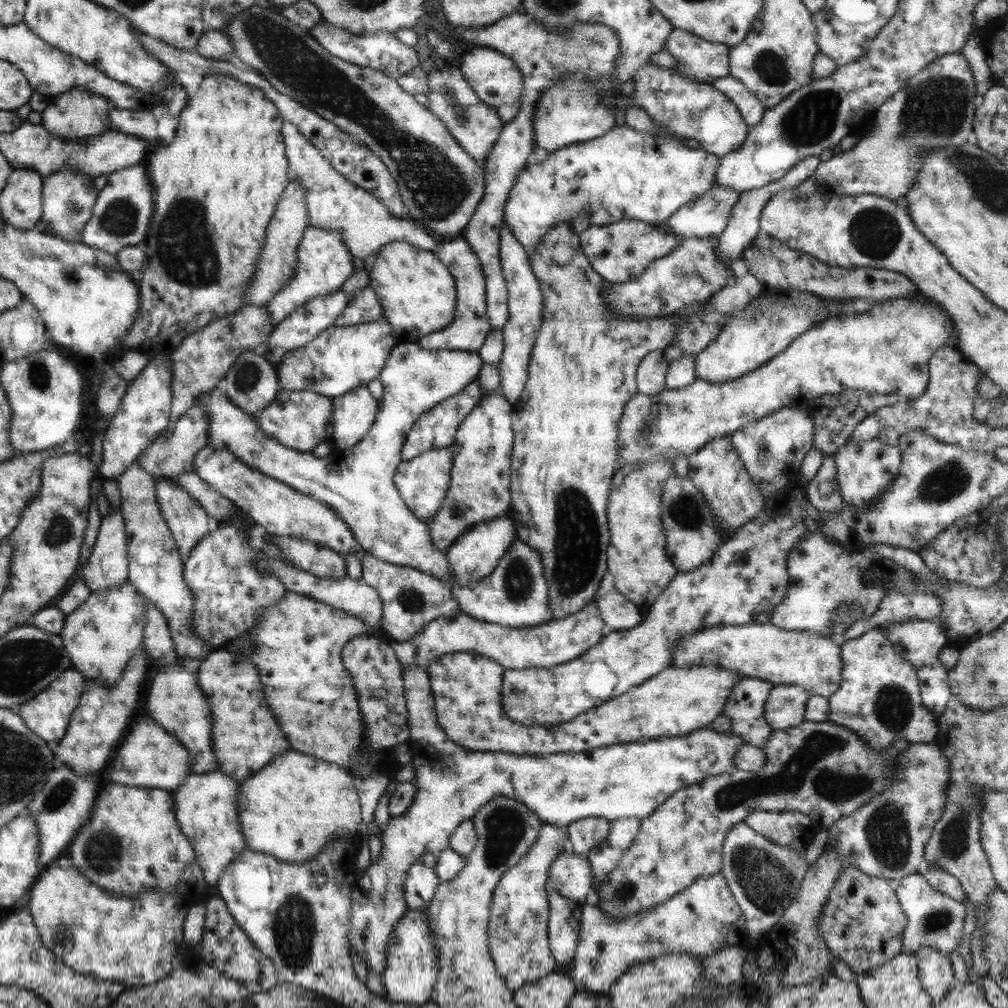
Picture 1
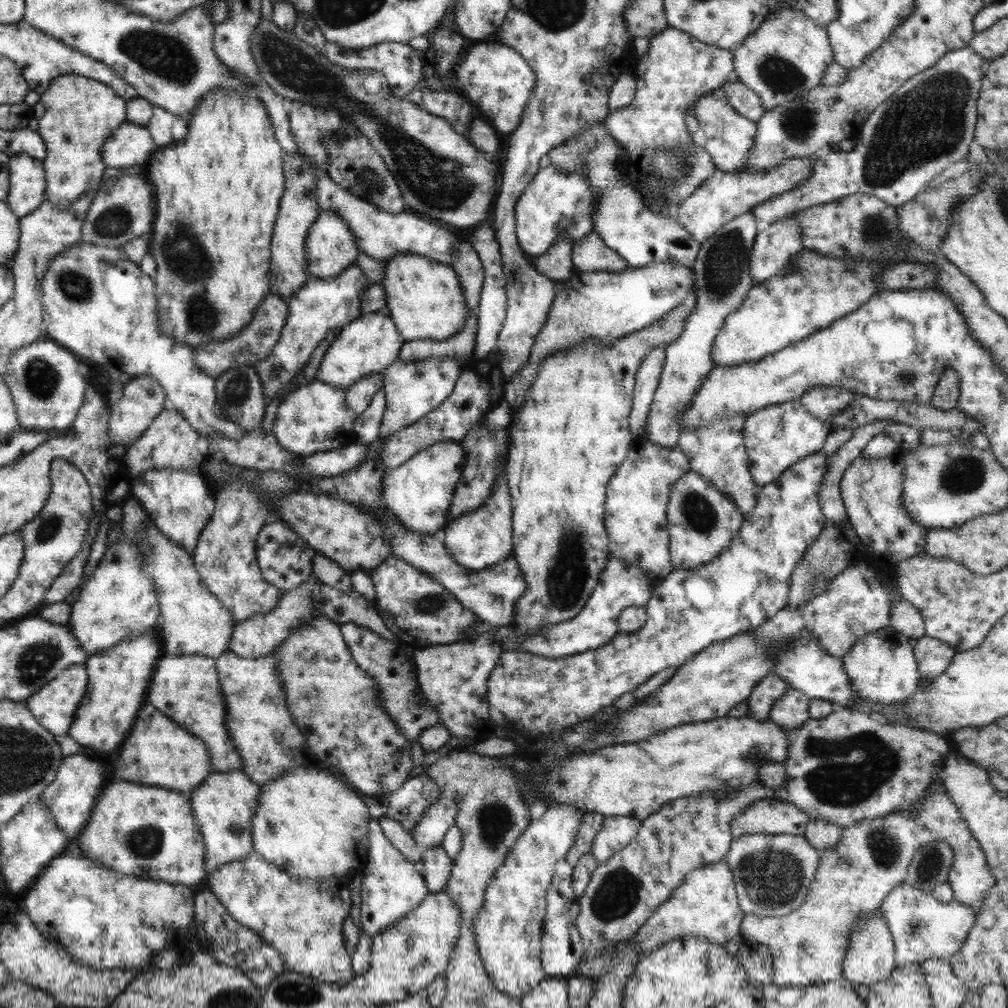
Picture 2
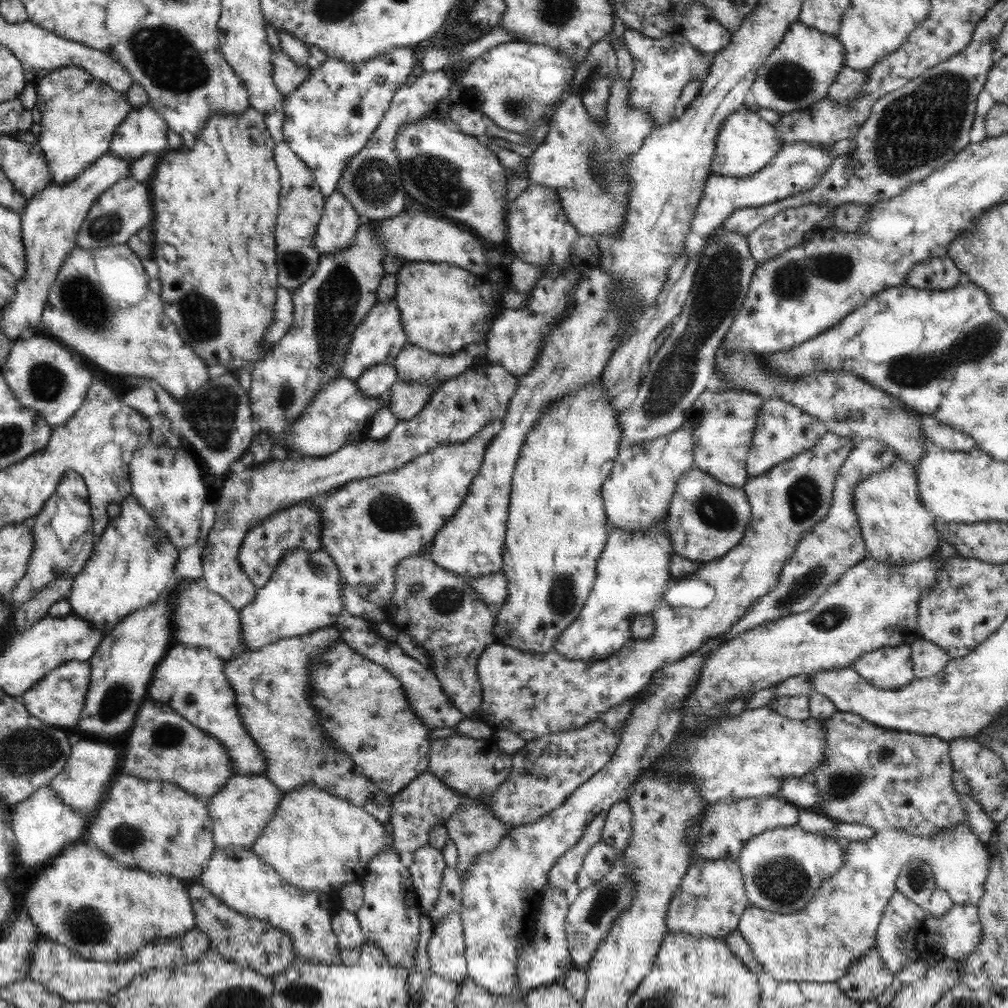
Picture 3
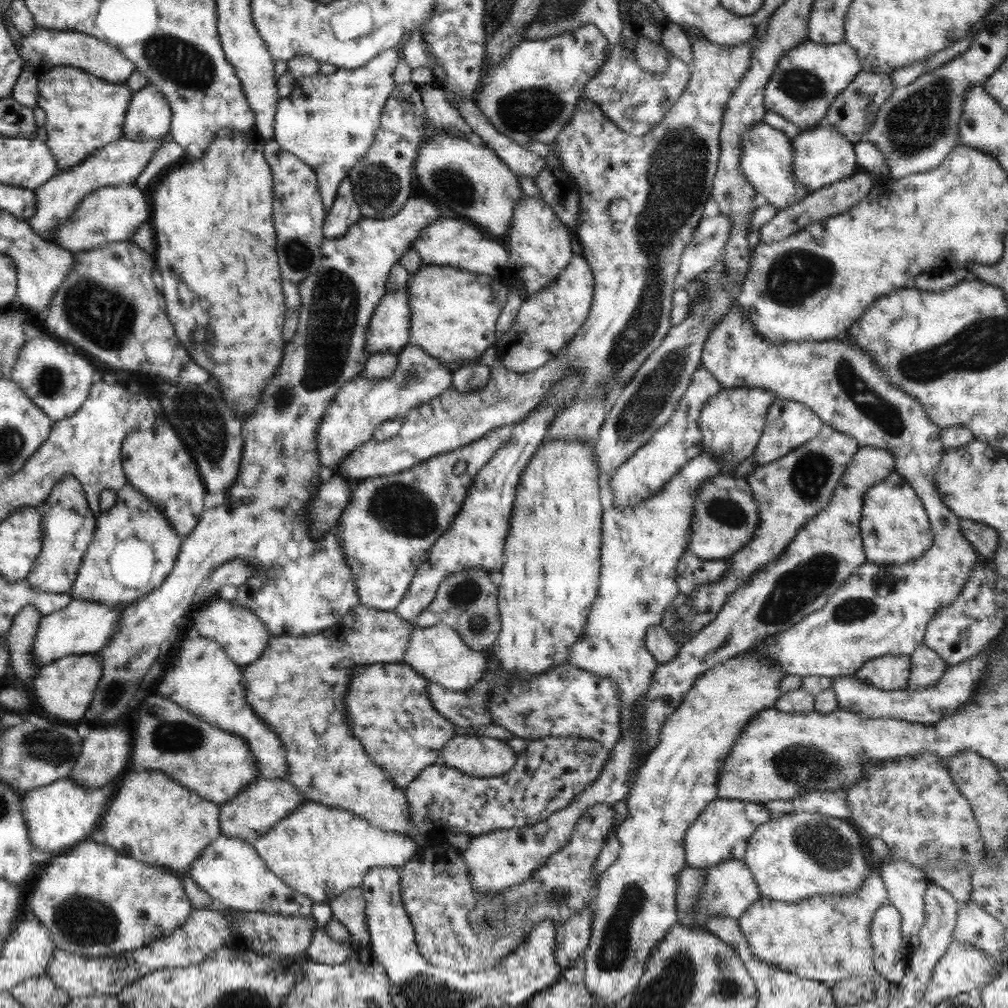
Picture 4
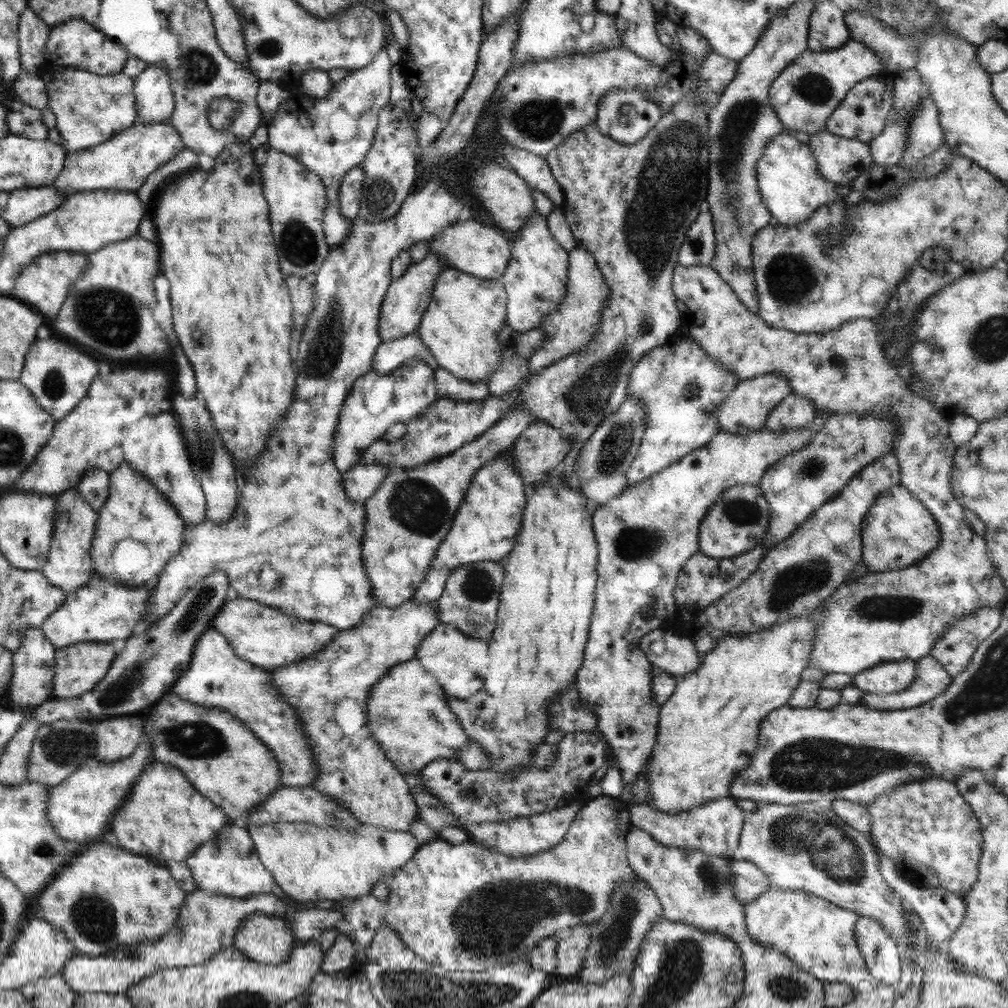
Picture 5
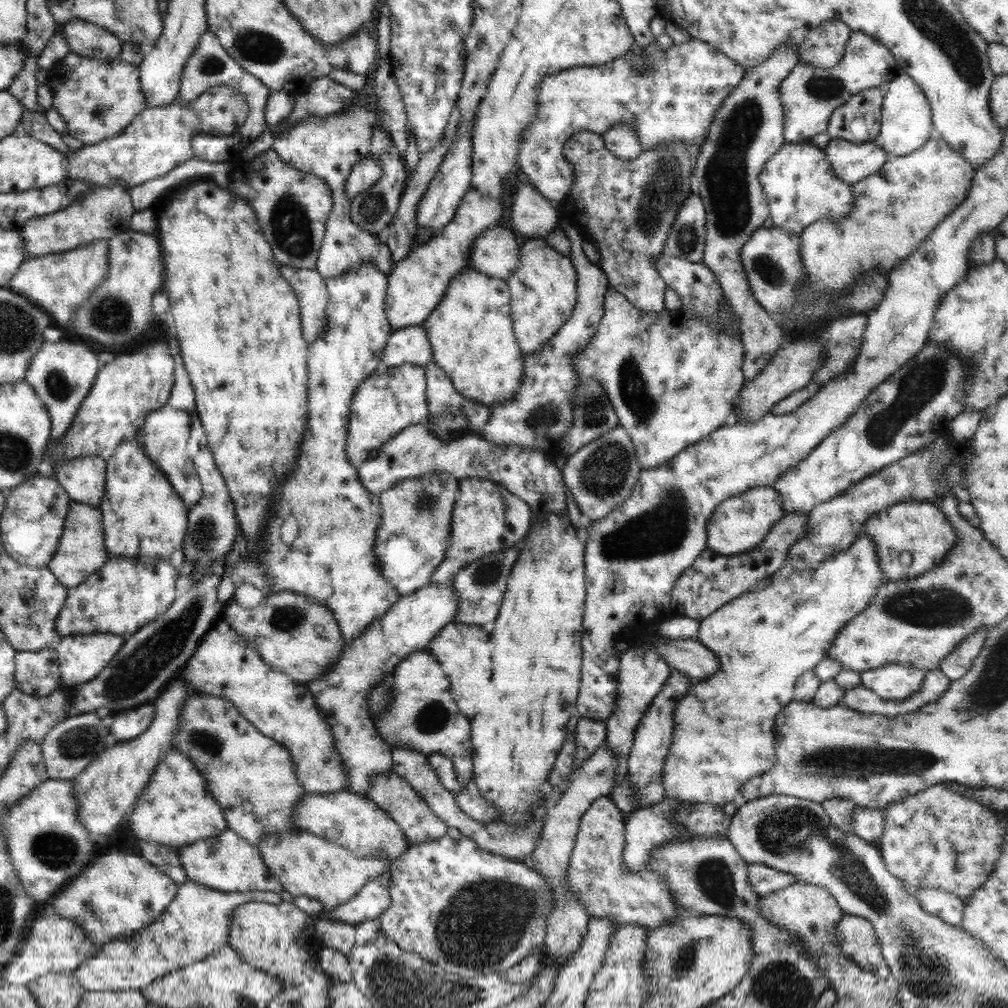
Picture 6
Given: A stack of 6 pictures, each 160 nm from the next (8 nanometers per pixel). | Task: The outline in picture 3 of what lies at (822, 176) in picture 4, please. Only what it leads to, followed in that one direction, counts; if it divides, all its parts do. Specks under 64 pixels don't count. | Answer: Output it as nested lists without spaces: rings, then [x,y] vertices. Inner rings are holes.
[[[783,143],[777,154],[753,176],[733,178],[710,173],[691,219],[690,231],[705,238],[738,208],[763,206],[813,188],[834,156],[818,144]]]

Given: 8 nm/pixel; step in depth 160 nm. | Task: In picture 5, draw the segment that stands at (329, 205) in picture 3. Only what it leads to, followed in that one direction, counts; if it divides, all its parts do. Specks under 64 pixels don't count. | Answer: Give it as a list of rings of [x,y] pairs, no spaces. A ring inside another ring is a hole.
[[[360,164],[350,168],[339,183],[338,207],[339,212],[350,221],[356,221],[358,208],[361,206],[360,190],[364,172]]]

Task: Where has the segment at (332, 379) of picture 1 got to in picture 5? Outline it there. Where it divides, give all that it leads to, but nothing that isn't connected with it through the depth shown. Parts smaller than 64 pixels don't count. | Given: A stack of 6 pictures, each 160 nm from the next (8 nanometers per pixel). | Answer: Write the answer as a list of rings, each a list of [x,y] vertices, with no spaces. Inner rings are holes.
[[[427,253],[419,262],[411,263],[399,278],[392,278],[383,301],[379,306],[377,320],[377,336],[380,342],[403,338],[415,333],[419,327],[419,320],[425,313],[427,301],[431,300],[431,291],[437,275],[447,268],[446,262],[436,254]]]

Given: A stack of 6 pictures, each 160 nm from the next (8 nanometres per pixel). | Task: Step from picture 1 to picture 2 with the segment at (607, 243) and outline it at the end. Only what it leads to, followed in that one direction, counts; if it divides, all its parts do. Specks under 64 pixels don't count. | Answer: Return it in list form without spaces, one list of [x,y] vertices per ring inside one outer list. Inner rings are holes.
[[[595,231],[585,233],[579,240],[574,241],[571,245],[570,259],[576,272],[586,273],[595,271],[605,272],[623,272],[625,267],[629,267],[625,260],[614,250],[607,248],[599,235]]]

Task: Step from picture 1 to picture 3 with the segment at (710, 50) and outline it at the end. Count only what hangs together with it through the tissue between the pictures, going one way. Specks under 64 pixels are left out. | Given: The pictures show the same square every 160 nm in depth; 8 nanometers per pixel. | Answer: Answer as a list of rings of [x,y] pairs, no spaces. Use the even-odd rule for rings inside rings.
[[[625,29],[622,35],[622,42],[632,58],[632,73],[626,84],[628,105],[646,112],[654,124],[652,128],[670,123],[674,119],[673,106],[681,96],[681,89],[691,80],[701,82],[709,70],[709,61],[705,63],[703,53],[697,52],[676,32],[659,39],[647,38],[629,29]],[[529,184],[508,202],[505,214],[506,237],[517,259],[544,268],[546,264],[569,263],[573,241],[579,236],[559,206],[557,193],[546,186]]]

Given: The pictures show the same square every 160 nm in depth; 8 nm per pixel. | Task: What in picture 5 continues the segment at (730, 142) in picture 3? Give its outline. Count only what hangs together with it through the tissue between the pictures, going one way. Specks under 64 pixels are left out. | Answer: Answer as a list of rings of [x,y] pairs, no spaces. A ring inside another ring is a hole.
[[[785,132],[773,136],[763,147],[756,162],[756,183],[773,223],[779,225],[805,222],[818,208],[838,200],[836,184],[821,176],[807,144]]]

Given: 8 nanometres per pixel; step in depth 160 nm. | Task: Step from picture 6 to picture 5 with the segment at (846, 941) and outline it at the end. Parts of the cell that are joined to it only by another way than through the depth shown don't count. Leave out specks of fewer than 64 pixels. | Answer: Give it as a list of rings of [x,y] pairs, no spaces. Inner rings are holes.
[[[859,917],[852,931],[867,972],[883,984],[895,987],[900,978],[899,946],[871,918]]]

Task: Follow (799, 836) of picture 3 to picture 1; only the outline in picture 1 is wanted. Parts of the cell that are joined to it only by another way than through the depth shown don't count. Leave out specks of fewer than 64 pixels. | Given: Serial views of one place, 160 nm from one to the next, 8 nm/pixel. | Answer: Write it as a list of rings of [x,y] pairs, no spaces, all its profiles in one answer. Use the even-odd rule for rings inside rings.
[[[743,822],[730,826],[721,845],[720,873],[743,913],[745,928],[742,934],[745,942],[755,940],[757,935],[770,930],[775,922],[780,921],[783,910],[794,900],[806,869],[823,853],[827,831],[827,827],[819,826],[805,853],[799,856],[791,848],[783,848],[776,843],[773,845]]]

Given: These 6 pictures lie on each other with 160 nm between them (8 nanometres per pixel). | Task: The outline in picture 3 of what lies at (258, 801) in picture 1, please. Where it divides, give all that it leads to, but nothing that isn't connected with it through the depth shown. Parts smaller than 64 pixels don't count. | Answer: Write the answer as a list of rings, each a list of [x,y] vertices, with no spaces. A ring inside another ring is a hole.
[[[307,784],[281,794],[281,801],[279,805],[275,804],[271,819],[249,849],[287,884],[302,891],[328,892],[331,888],[342,888],[345,883],[359,884],[368,860],[391,846],[391,842],[392,837],[385,833],[383,825],[373,816],[345,800],[317,789],[315,785]]]

